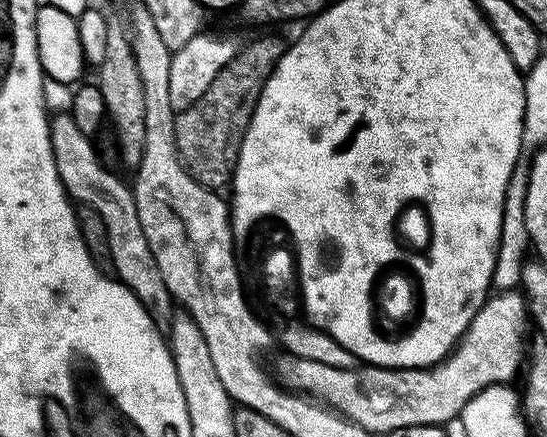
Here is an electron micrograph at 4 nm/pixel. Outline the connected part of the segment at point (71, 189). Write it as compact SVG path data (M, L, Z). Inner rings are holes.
M70 111L56 112L50 117L51 149L57 166L59 181L72 201L97 210L105 221L105 230L109 234L109 254L113 254L114 275L119 283L125 285L131 293L145 306L145 310L161 330L170 329L173 319L171 304L173 297L165 278L161 274L161 266L157 266L157 258L153 258L153 250L149 250L149 242L145 242L145 230L141 226L141 218L137 218L135 193L119 176L114 176L99 161L95 153L92 137L81 134L77 130L77 122L73 122Z

